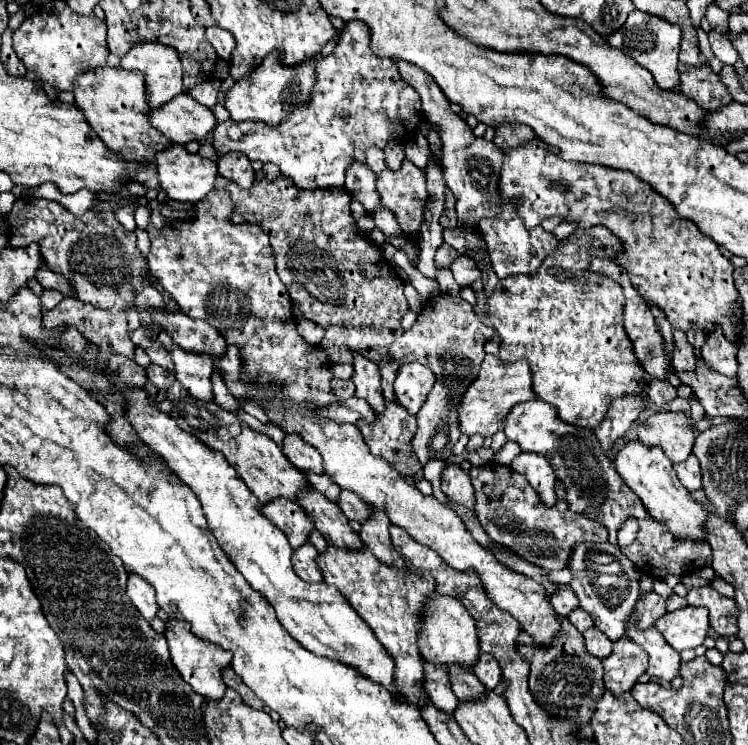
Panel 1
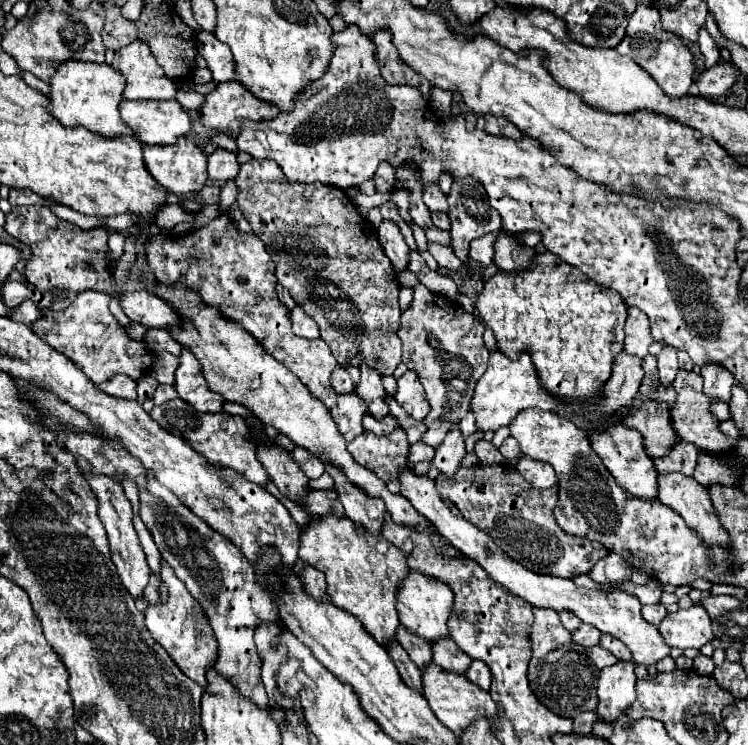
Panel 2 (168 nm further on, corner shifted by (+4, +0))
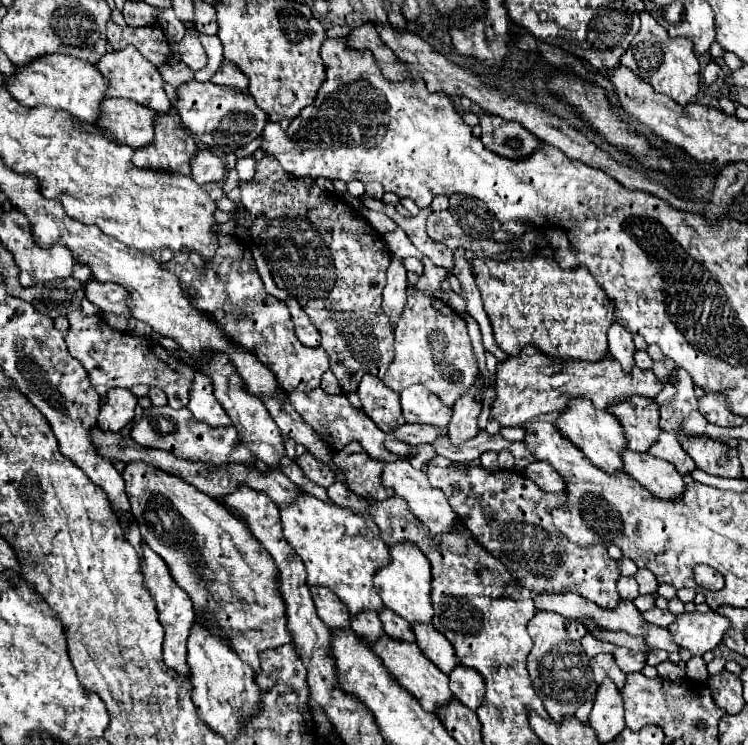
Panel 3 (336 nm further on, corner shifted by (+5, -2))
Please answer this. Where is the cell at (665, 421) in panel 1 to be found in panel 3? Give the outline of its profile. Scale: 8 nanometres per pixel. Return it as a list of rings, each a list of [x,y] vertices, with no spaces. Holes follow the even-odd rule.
[[[631,396],[607,408],[623,426],[627,448],[647,452],[657,442],[661,428],[657,426],[657,402],[641,396]]]

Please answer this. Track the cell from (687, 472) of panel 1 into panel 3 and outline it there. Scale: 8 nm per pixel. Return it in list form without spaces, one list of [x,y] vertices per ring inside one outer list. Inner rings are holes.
[[[661,432],[659,440],[649,448],[649,454],[671,462],[683,476],[695,470],[695,462],[689,458],[689,454],[685,454],[685,450],[681,448],[681,442],[677,442],[677,436],[673,434]]]

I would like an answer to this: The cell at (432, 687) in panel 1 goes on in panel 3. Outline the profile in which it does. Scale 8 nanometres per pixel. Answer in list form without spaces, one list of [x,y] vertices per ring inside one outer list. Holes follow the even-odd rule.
[[[385,608],[385,610],[379,610],[379,618],[381,618],[381,624],[383,624],[383,630],[387,636],[393,636],[397,640],[411,640],[415,642],[413,638],[413,632],[409,628],[409,622],[405,622],[399,614],[393,614],[393,610]]]

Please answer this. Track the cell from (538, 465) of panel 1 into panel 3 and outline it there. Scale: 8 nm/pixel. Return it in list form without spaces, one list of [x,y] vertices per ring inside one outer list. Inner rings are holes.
[[[533,462],[527,466],[525,470],[527,478],[533,478],[533,482],[537,482],[537,486],[541,486],[541,490],[549,490],[549,492],[565,492],[565,480],[561,478],[561,474],[547,462]]]

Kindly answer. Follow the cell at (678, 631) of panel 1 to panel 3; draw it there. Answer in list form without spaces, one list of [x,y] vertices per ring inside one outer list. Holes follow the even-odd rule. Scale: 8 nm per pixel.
[[[683,612],[677,620],[667,628],[673,636],[677,646],[691,650],[691,654],[703,656],[705,652],[713,650],[731,628],[731,622],[717,614],[717,612]]]

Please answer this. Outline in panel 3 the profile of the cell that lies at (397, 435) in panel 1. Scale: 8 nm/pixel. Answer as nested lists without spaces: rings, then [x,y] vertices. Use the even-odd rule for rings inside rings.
[[[357,442],[337,450],[333,464],[345,474],[345,484],[353,494],[371,500],[387,500],[393,496],[391,490],[381,490],[381,460],[371,460]]]

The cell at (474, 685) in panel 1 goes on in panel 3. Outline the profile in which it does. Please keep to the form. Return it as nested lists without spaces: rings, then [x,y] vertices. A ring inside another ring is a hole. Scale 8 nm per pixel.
[[[415,622],[411,624],[411,630],[415,634],[415,644],[421,648],[425,658],[429,658],[441,672],[449,674],[457,666],[457,656],[453,654],[453,646],[449,646],[449,640],[431,624]]]

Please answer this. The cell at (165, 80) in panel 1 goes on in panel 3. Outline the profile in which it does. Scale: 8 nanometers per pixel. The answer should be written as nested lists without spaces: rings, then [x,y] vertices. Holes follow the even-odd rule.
[[[127,46],[123,50],[105,54],[97,62],[97,70],[101,70],[101,74],[109,80],[105,96],[129,98],[129,100],[135,100],[137,104],[147,106],[147,108],[157,110],[157,112],[167,112],[171,108],[171,102],[169,102],[169,98],[167,98],[167,94],[163,90],[161,74],[157,72],[157,68],[149,60],[145,60],[137,50],[133,50],[133,46]]]

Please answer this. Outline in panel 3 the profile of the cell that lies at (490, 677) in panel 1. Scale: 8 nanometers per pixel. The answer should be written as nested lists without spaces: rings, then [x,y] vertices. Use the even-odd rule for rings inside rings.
[[[457,666],[451,674],[449,674],[449,690],[453,692],[453,696],[465,704],[471,710],[477,710],[481,706],[481,674],[475,674],[475,670]]]

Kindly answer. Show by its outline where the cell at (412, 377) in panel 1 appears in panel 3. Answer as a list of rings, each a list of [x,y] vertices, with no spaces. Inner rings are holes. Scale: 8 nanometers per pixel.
[[[409,386],[401,392],[401,408],[405,420],[411,424],[433,424],[447,426],[453,410],[447,408],[435,394],[425,390],[425,386]]]

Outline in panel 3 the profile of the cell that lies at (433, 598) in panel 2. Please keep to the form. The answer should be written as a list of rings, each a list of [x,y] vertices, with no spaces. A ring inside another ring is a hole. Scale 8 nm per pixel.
[[[411,542],[395,544],[389,548],[391,562],[375,572],[373,584],[377,586],[379,596],[383,598],[383,604],[397,612],[407,622],[431,622],[433,618],[433,606],[429,598],[431,590],[431,564],[427,556]]]

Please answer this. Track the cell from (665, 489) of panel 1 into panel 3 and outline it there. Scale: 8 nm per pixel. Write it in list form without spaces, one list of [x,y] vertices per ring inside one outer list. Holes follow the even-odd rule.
[[[573,398],[565,410],[561,410],[557,422],[555,422],[559,434],[567,438],[571,444],[575,444],[597,468],[605,470],[607,474],[615,474],[617,470],[623,470],[621,466],[621,450],[625,448],[625,434],[621,430],[621,424],[613,414],[607,410],[597,410],[591,402],[585,398]]]

